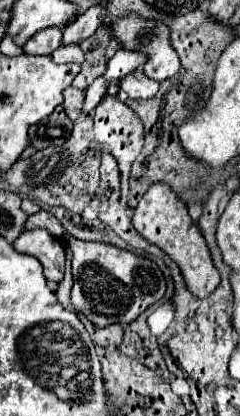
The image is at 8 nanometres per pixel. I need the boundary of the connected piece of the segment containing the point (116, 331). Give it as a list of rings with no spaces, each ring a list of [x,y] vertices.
[[[111,325],[103,329],[95,329],[95,343],[101,347],[107,345],[119,345],[123,339],[123,327],[121,325]]]

